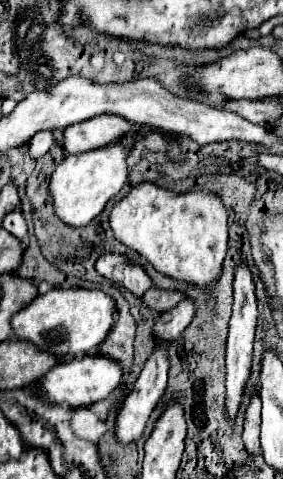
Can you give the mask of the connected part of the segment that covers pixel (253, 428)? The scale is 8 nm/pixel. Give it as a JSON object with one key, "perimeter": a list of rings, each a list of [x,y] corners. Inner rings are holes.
{"perimeter":[[[258,391],[250,395],[250,403],[244,413],[244,431],[242,431],[242,441],[246,445],[248,453],[260,453],[260,399]]]}

